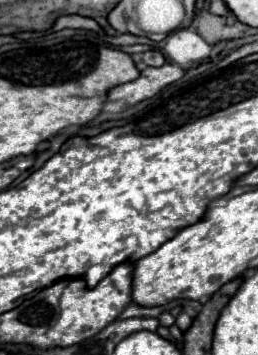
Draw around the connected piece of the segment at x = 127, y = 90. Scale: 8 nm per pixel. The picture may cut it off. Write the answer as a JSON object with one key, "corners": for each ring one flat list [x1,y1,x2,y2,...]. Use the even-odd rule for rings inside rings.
{"corners":[[165,63,161,67,145,67,135,81,129,81,129,83,109,89,107,101,123,99,127,105,135,105,143,99,151,99,163,87,175,83,181,77,183,77,183,67,179,67,175,63]]}

